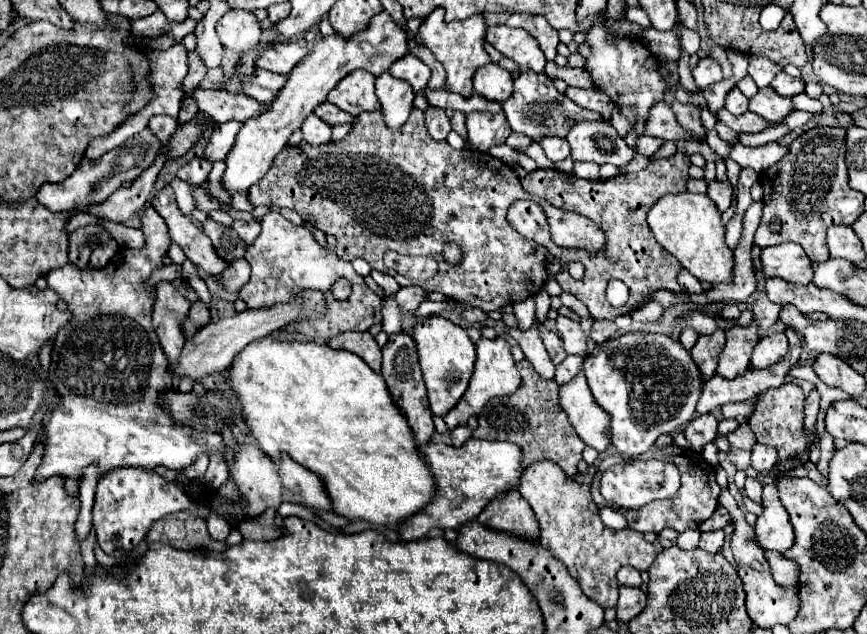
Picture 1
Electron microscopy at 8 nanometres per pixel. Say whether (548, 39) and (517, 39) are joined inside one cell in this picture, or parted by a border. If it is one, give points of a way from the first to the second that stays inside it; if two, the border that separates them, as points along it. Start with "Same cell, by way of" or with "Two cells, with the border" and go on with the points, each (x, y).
Two cells, with the border (505, 24), (511, 28), (524, 29), (524, 31), (529, 32), (548, 61)

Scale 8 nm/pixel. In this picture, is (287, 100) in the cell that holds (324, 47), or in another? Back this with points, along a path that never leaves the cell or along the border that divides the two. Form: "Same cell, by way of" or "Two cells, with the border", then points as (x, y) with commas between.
Same cell, by way of (311, 78)

